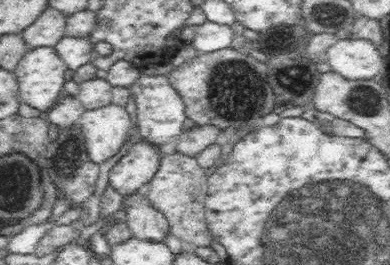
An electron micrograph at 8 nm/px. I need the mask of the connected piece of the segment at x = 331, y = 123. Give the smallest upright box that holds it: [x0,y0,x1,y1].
[302,109,370,141]

